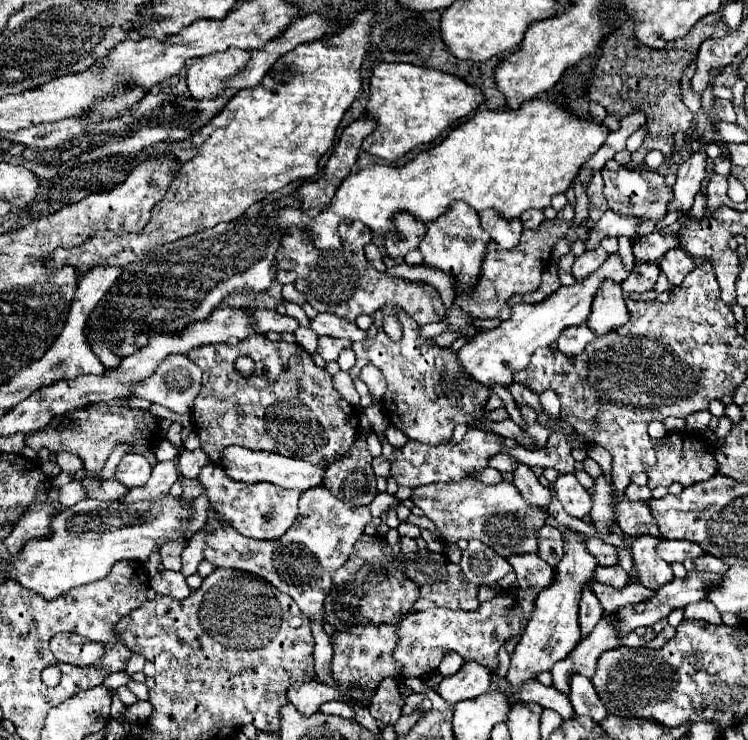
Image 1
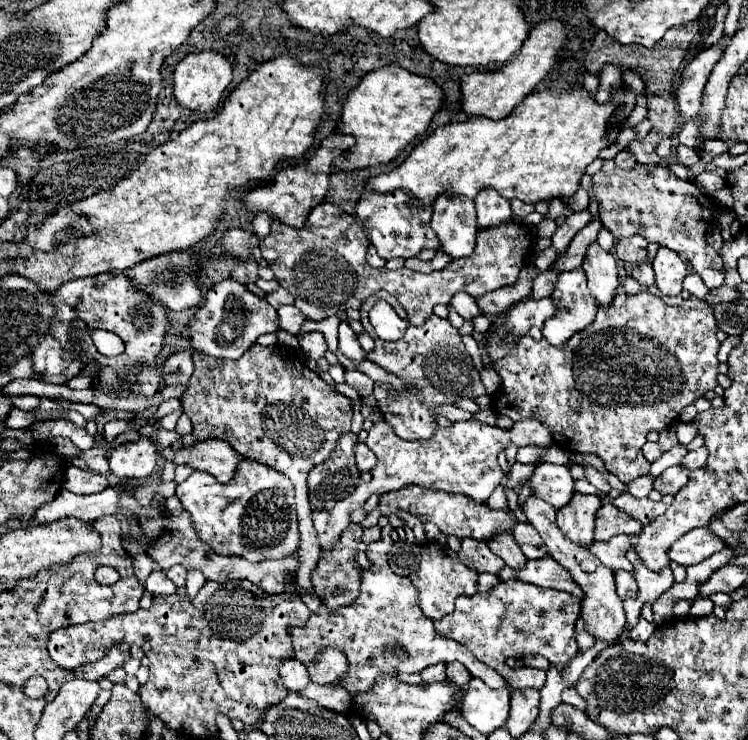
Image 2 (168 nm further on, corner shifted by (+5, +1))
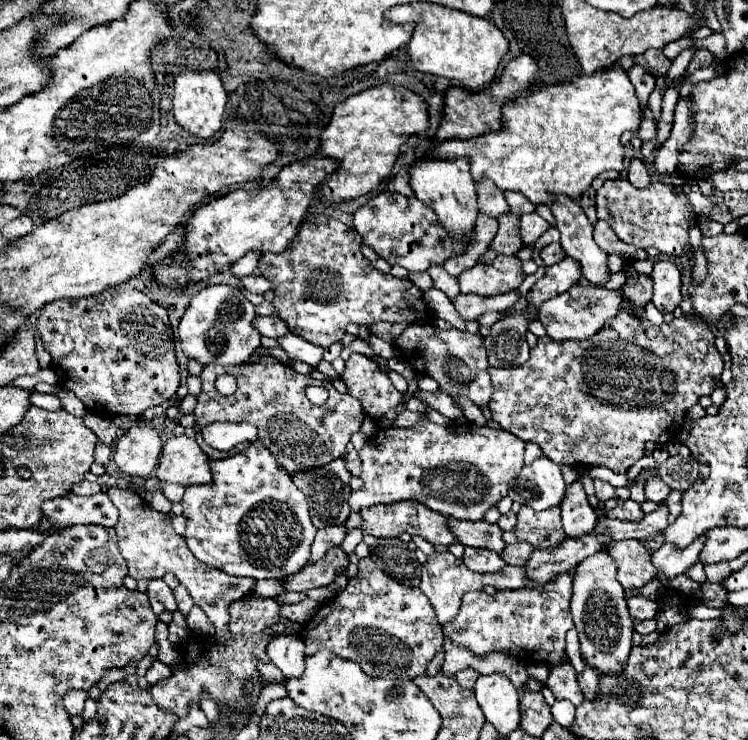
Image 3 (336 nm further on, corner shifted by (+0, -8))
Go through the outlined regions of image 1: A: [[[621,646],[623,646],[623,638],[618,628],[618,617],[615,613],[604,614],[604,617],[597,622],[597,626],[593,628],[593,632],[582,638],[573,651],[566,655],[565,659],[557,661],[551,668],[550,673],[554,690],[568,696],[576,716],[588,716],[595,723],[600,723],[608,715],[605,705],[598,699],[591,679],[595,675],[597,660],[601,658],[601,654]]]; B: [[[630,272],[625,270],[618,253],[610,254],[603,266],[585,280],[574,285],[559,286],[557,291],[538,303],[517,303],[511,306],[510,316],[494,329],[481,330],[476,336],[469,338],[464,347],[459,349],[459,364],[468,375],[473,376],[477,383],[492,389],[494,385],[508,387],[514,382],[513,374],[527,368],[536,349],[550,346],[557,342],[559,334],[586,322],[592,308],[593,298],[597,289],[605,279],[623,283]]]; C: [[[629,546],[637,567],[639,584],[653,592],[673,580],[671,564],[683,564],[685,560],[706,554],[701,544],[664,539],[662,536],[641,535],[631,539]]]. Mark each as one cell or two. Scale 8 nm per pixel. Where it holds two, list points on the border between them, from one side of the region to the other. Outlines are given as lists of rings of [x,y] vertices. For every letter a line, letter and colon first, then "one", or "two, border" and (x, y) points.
A: two, border (590, 680), (582, 674), (576, 674), (569, 682), (570, 692), (568, 696)
B: one
C: two, border (663, 538), (656, 546), (655, 551), (670, 564)

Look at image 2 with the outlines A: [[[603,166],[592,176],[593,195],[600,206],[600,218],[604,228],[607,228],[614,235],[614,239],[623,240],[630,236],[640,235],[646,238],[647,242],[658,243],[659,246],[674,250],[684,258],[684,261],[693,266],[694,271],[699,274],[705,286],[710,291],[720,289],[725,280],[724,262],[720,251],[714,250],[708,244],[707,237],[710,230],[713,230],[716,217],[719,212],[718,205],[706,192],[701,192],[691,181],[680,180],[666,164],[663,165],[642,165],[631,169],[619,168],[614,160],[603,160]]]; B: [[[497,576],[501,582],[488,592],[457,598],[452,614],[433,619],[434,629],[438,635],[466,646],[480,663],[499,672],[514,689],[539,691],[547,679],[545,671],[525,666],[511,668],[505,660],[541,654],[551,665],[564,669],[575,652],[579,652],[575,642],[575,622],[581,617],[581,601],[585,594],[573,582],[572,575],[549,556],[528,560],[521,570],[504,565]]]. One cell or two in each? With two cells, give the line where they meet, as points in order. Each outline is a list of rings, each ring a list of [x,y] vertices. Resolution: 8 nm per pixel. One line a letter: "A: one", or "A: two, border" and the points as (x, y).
A: one
B: two, border (501, 581), (517, 577), (539, 586), (568, 591), (574, 594), (580, 601)

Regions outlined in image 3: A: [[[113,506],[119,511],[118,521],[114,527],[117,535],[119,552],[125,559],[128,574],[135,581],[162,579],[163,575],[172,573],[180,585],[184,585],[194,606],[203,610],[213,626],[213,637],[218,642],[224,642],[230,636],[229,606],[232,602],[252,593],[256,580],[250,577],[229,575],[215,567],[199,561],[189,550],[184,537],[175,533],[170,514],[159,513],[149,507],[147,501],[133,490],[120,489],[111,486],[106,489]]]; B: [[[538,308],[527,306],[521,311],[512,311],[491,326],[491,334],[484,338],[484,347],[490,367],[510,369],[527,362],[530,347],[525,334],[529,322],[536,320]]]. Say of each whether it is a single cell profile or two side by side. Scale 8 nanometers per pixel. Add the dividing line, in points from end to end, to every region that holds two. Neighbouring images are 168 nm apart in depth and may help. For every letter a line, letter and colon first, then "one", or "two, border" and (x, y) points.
A: one
B: one

